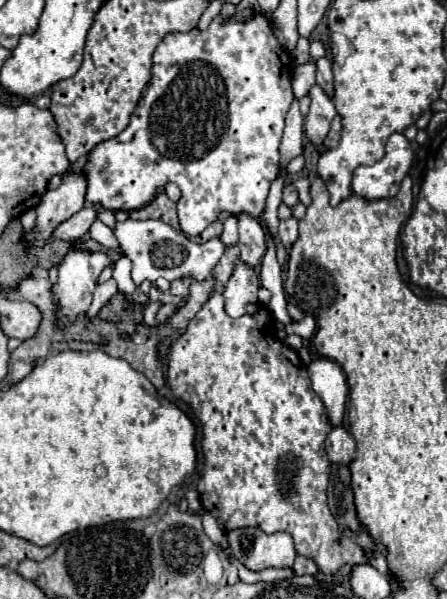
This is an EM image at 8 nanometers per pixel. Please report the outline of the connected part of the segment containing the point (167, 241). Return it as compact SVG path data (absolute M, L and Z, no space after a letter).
M128 218L126 222L116 222L114 236L120 244L120 252L132 262L132 280L138 288L144 280L156 282L158 278L166 278L170 282L182 278L190 278L192 282L206 280L224 254L224 244L220 242L220 238L212 238L206 244L194 244L180 230L174 230L162 220L138 222Z

